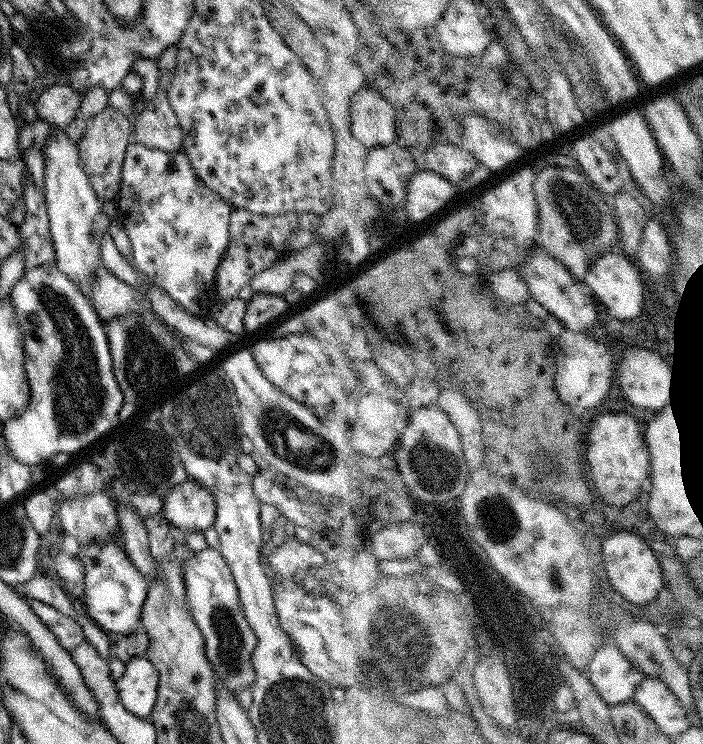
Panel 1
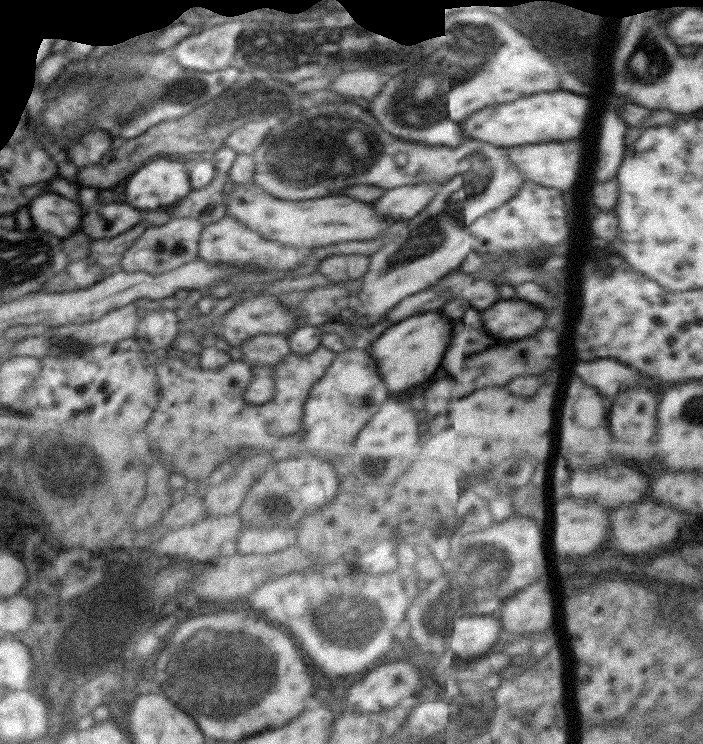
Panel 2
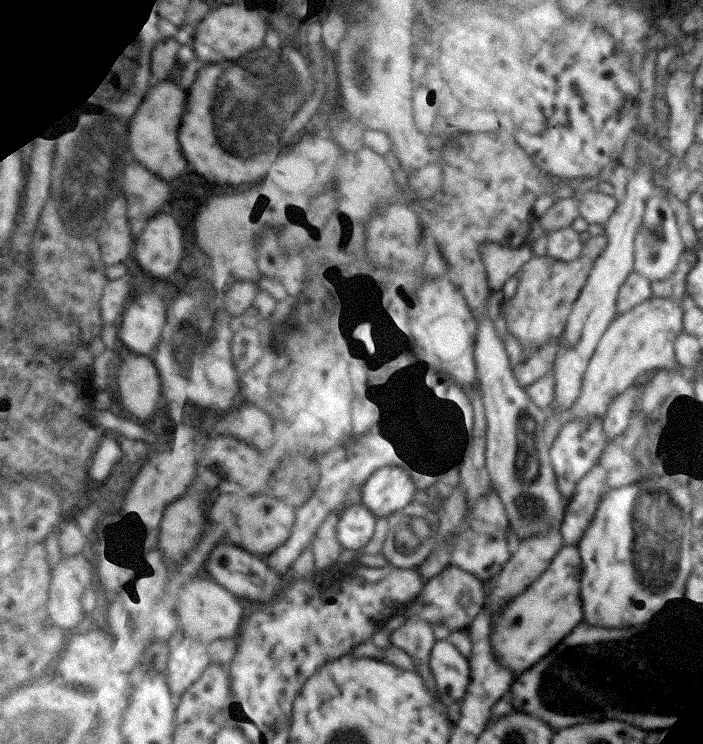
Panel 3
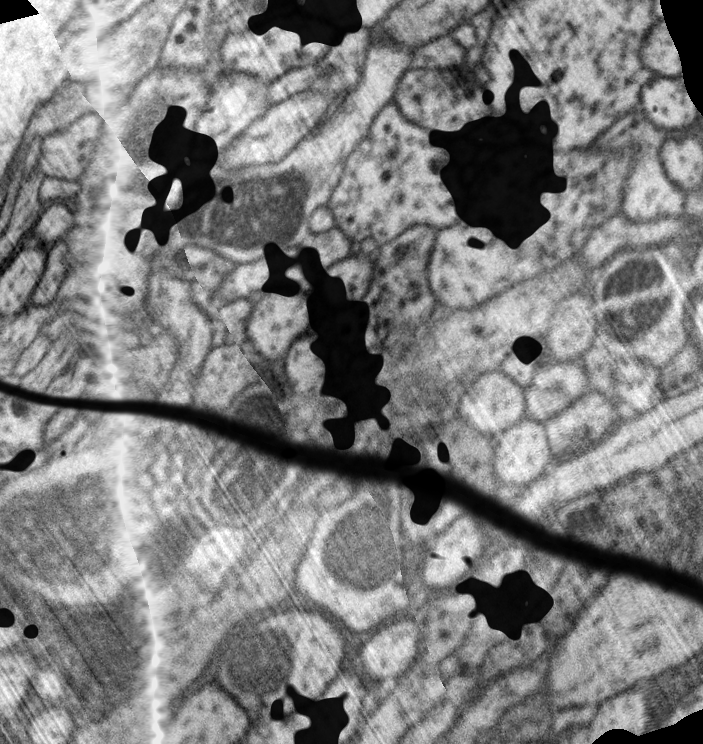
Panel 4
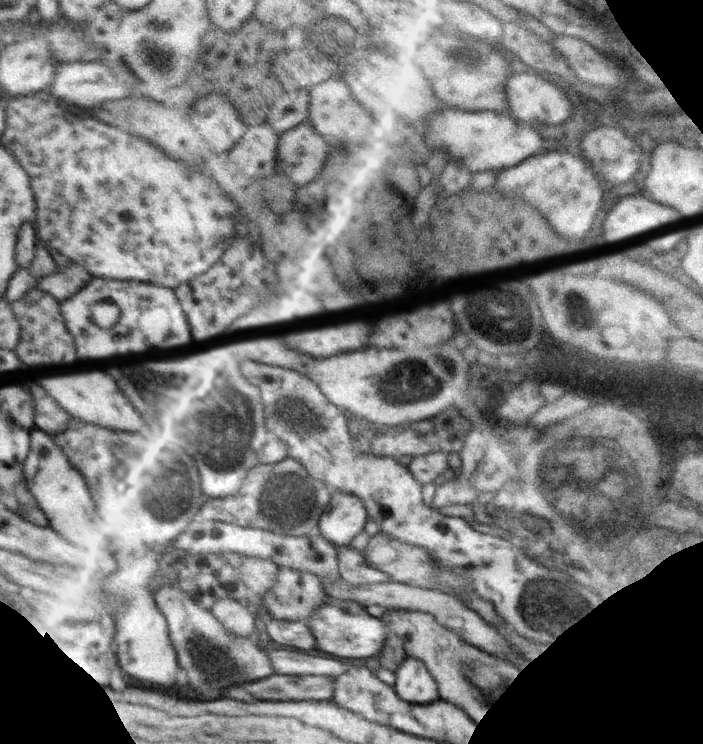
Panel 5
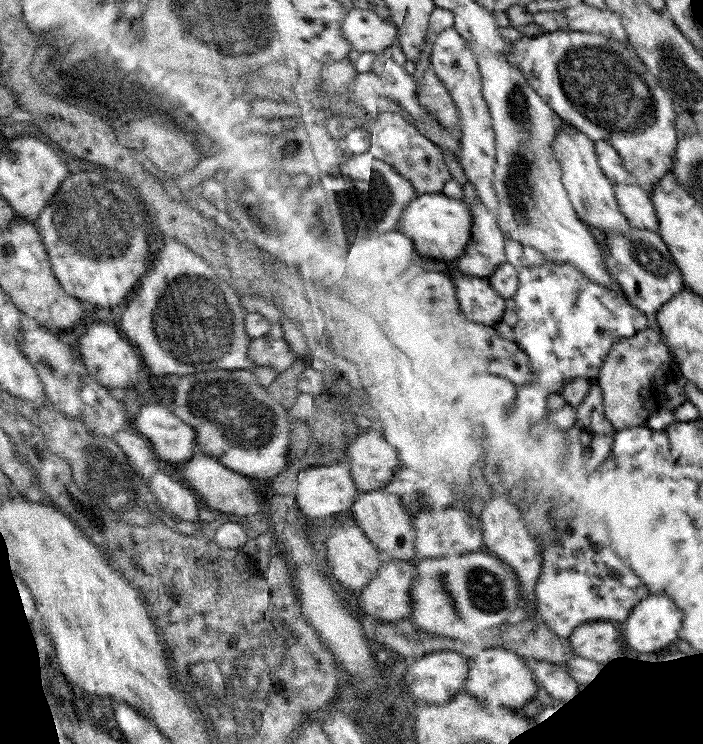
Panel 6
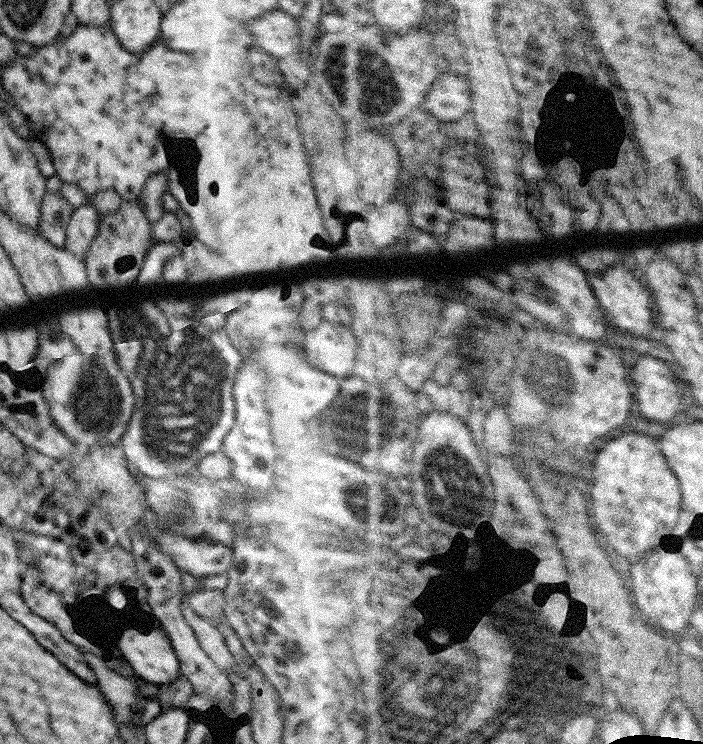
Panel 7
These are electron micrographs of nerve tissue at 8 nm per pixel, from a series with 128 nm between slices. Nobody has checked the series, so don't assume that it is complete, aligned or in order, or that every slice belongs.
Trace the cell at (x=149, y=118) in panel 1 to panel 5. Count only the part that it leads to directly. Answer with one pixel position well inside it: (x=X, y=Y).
(x=63, y=282)

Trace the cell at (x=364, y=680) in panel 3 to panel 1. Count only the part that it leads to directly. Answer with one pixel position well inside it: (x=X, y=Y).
(x=166, y=12)

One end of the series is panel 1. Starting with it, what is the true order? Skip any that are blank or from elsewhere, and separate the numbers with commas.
1, 5, 7, 4, 6, 2, 3

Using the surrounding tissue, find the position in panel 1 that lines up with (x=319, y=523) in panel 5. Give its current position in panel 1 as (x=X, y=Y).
(x=158, y=499)

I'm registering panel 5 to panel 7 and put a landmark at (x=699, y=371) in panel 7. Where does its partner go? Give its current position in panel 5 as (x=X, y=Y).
(x=621, y=111)

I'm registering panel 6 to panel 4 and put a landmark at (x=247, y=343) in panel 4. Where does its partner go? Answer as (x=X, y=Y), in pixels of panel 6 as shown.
(x=409, y=195)

